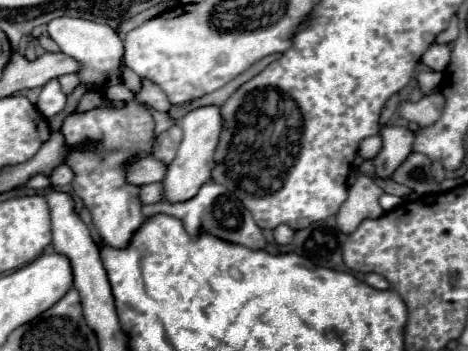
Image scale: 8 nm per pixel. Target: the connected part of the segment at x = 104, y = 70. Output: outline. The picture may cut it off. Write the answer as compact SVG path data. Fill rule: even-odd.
M61 16L61 18L53 18L47 24L47 34L51 40L55 40L59 44L61 52L65 52L67 56L71 56L83 64L83 68L79 70L81 82L95 84L97 88L105 88L109 84L121 82L119 64L121 64L121 56L123 56L123 42L117 36L117 32L111 30L109 26L103 26L97 22L87 22L83 18Z

